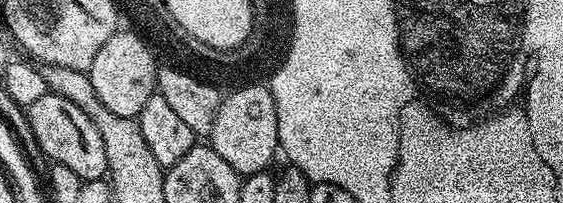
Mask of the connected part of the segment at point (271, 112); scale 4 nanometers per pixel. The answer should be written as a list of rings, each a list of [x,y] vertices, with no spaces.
[[[260,81],[242,87],[221,98],[216,119],[208,134],[210,147],[242,177],[263,172],[279,150],[277,139],[277,107],[271,88]]]

